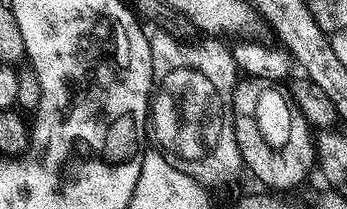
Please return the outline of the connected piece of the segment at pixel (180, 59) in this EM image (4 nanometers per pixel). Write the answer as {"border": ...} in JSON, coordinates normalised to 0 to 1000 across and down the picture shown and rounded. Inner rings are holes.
{"border":[[[450,134],[424,158],[427,215],[432,220],[432,278],[438,282],[438,397],[444,435],[432,483],[432,632],[464,713],[481,727],[487,751],[504,756],[510,770],[527,775],[527,809],[536,833],[548,833],[562,861],[585,871],[591,885],[634,880],[643,861],[657,861],[680,818],[695,818],[697,770],[692,761],[692,722],[686,718],[686,679],[674,641],[674,603],[669,598],[669,459],[677,450],[680,392],[686,364],[686,287],[674,263],[666,225],[654,230],[654,206],[637,201],[622,182],[565,182],[565,187],[519,187],[501,163],[484,163],[478,144]]]}

